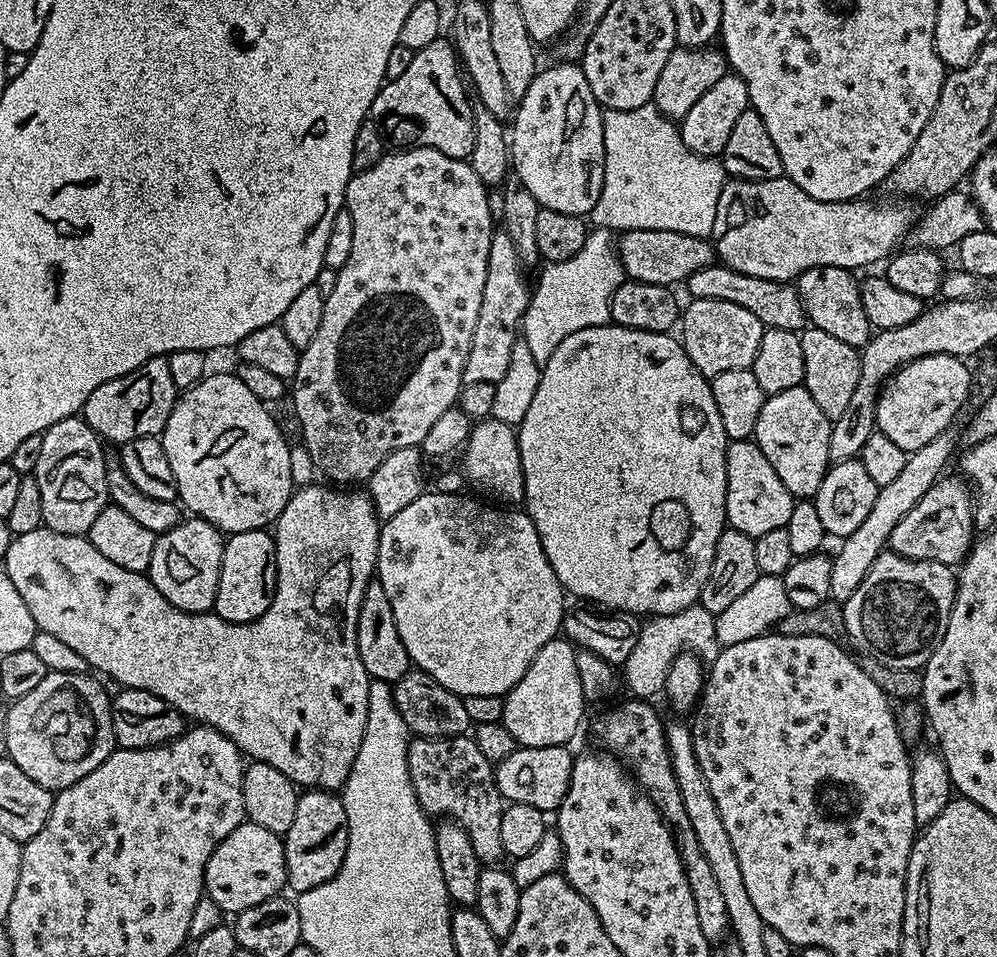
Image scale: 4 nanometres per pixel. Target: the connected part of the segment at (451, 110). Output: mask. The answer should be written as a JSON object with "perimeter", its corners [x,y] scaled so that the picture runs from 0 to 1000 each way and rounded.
{"perimeter":[[[442,40],[431,44],[431,48],[413,55],[411,69],[407,69],[406,75],[400,82],[386,87],[375,102],[371,124],[381,135],[384,145],[398,156],[434,155],[451,165],[469,167],[475,157],[474,112],[462,68],[459,66],[459,55],[448,41]]]}

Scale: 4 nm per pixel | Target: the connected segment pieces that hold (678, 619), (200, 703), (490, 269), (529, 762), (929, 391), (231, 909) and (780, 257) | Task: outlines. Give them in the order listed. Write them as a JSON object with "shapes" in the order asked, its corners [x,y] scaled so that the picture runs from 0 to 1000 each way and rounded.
{"shapes":[[[[700,629],[693,631],[688,637],[680,637],[675,644],[655,644],[647,647],[642,654],[640,671],[632,688],[624,696],[624,711],[630,714],[635,728],[653,732],[654,727],[662,727],[666,721],[668,704],[676,692],[676,688],[684,681],[693,681],[703,691],[713,692],[720,688],[724,674],[718,661],[718,645]]],[[[309,506],[306,510],[298,509],[287,525],[283,537],[276,545],[277,615],[275,625],[267,642],[263,642],[258,648],[252,648],[250,652],[232,652],[217,643],[216,638],[179,638],[152,611],[145,599],[122,596],[122,591],[114,591],[110,583],[105,583],[102,579],[98,579],[98,575],[94,575],[87,559],[71,560],[55,557],[54,554],[45,550],[35,552],[30,554],[30,558],[22,558],[13,563],[12,569],[2,582],[2,591],[10,600],[10,608],[14,608],[14,613],[18,615],[18,621],[22,621],[26,633],[30,633],[30,642],[34,642],[37,657],[46,662],[54,662],[54,667],[59,667],[77,683],[82,683],[82,688],[86,688],[89,699],[97,703],[105,702],[110,710],[117,711],[117,716],[158,725],[158,729],[174,736],[181,743],[182,748],[198,758],[219,763],[227,771],[231,771],[231,775],[235,775],[235,780],[239,780],[246,791],[275,800],[275,805],[283,805],[283,809],[287,809],[287,813],[291,813],[294,819],[302,824],[341,825],[344,824],[347,813],[351,809],[351,800],[355,800],[355,792],[359,788],[359,780],[363,780],[363,771],[367,763],[367,734],[369,732],[371,707],[367,696],[363,696],[363,688],[359,683],[357,655],[363,633],[363,621],[367,621],[367,612],[377,602],[377,580],[383,544],[377,537],[377,529],[373,526],[372,518],[361,512],[329,509],[333,510],[324,510],[321,506]]],[[[505,240],[494,241],[491,270],[487,274],[487,299],[483,299],[483,320],[479,323],[471,370],[467,370],[465,401],[491,399],[497,402],[511,383],[512,368],[520,356],[532,308],[532,297],[526,294],[526,287],[528,281],[520,270],[520,261],[516,261],[516,253],[512,253]]],[[[561,777],[560,780],[536,780],[523,782],[521,780],[510,789],[502,798],[496,799],[497,820],[503,833],[510,840],[536,842],[547,851],[557,850],[562,843],[564,834],[568,834],[568,825],[572,821],[572,809],[576,786],[573,781]]],[[[933,370],[905,381],[896,393],[887,398],[885,409],[880,413],[880,448],[887,451],[889,458],[896,460],[900,466],[905,466],[907,472],[913,473],[929,466],[929,462],[933,462],[933,458],[941,458],[941,454],[945,454],[949,448],[956,446],[957,440],[955,438],[966,428],[971,413],[974,412],[975,405],[977,406],[976,390],[974,388],[971,390],[971,385],[967,380],[970,379],[962,372]]],[[[246,859],[240,861],[232,871],[211,892],[211,901],[207,901],[205,914],[205,930],[210,938],[219,943],[222,954],[236,955],[251,947],[259,947],[259,943],[270,940],[272,936],[282,935],[289,923],[287,913],[287,897],[285,896],[285,880],[278,870],[267,867],[263,863]]],[[[786,184],[775,188],[731,187],[720,207],[720,224],[716,228],[717,271],[729,280],[740,282],[749,288],[765,293],[797,294],[808,282],[816,278],[841,278],[852,282],[867,280],[870,276],[890,273],[904,258],[905,252],[915,241],[917,225],[914,212],[874,213],[871,207],[846,209],[845,211],[824,211],[812,207]]]]}

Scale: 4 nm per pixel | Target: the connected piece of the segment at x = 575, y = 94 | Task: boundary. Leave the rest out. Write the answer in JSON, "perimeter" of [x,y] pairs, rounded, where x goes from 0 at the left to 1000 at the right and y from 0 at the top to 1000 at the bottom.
{"perimeter":[[[561,65],[555,71],[539,74],[538,80],[532,86],[532,94],[516,113],[516,124],[512,130],[512,171],[516,177],[517,187],[522,189],[532,203],[542,212],[543,217],[561,219],[563,224],[576,224],[577,226],[589,227],[596,219],[596,211],[600,211],[600,203],[604,203],[604,186],[606,185],[606,117],[601,107],[592,98],[592,86],[588,86],[588,77],[581,66]]]}

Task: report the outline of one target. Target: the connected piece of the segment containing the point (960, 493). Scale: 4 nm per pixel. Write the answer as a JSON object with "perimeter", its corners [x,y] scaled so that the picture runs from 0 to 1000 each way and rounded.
{"perimeter":[[[962,496],[950,497],[933,508],[933,512],[925,516],[925,525],[897,550],[897,558],[891,563],[894,576],[914,585],[945,587],[952,591],[967,588],[977,567],[977,515]]]}

